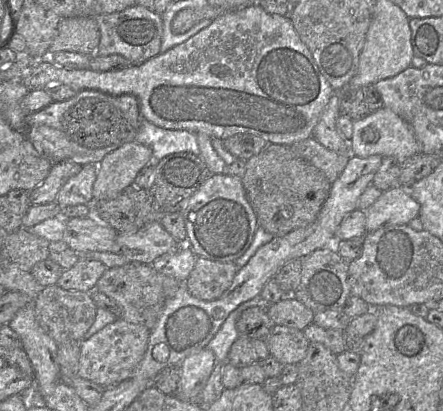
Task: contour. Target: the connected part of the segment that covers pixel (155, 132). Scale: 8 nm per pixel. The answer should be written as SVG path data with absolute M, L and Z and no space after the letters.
M144 119L137 130L135 141L151 148L153 162L159 162L168 155L180 152L200 155L195 133L165 129Z

